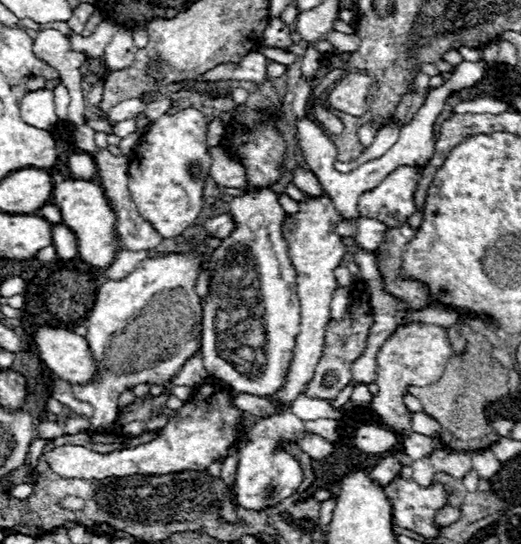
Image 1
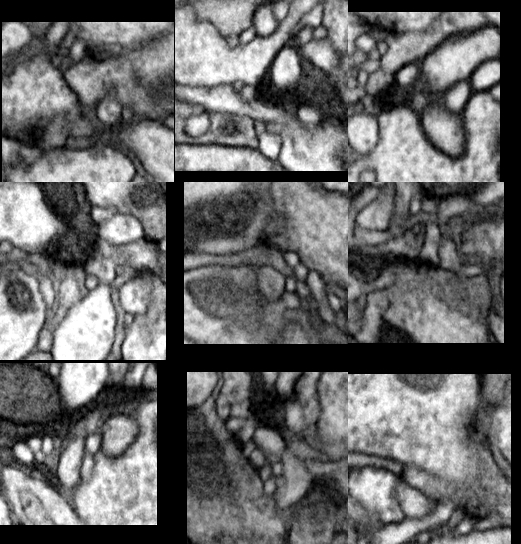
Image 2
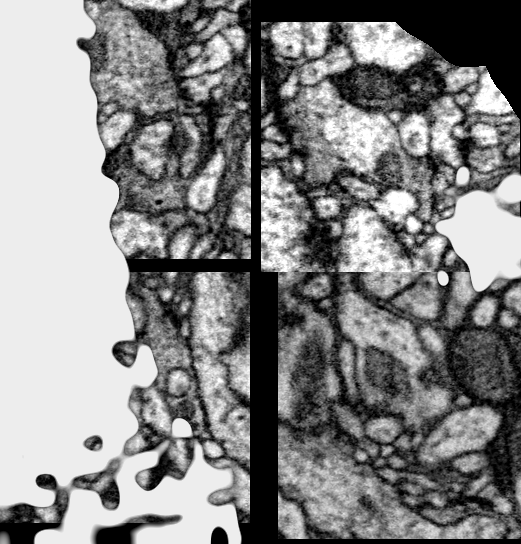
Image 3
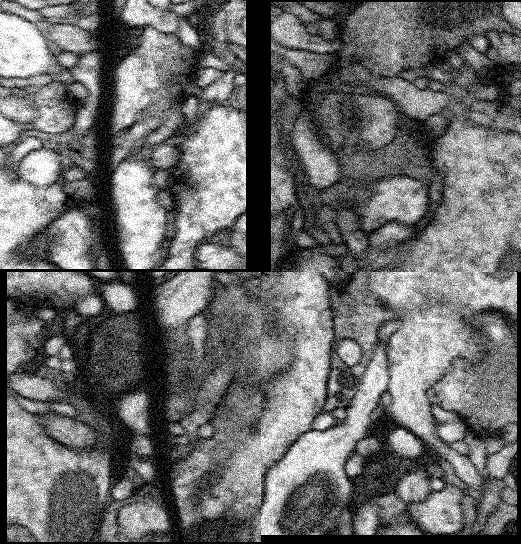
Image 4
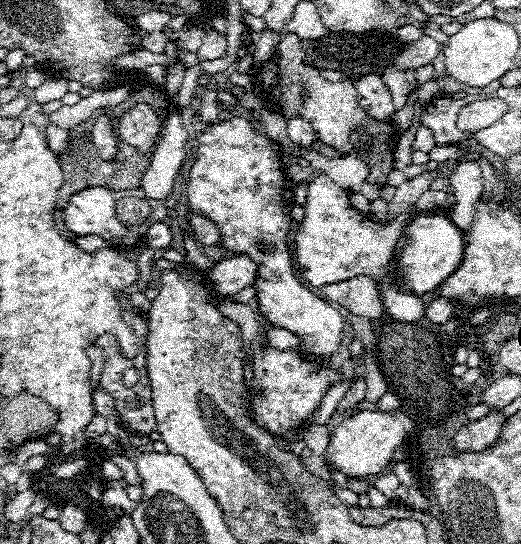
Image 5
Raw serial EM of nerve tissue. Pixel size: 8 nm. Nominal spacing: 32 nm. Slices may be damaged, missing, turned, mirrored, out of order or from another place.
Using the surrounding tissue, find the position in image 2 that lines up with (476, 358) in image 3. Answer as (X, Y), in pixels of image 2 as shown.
(17, 388)

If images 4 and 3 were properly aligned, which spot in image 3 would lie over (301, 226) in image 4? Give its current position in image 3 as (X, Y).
(223, 247)

